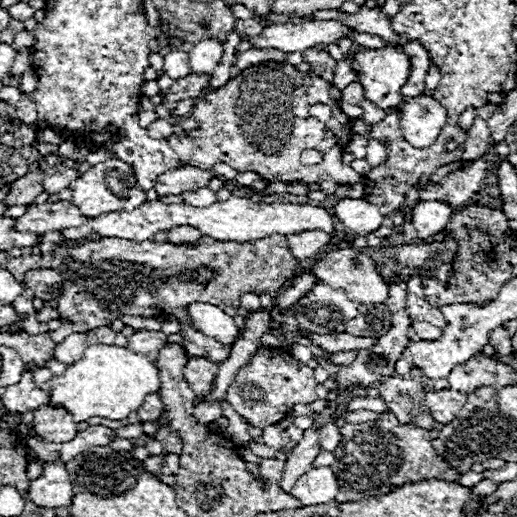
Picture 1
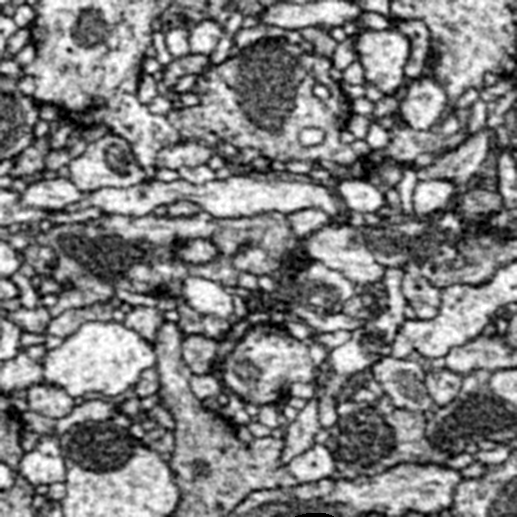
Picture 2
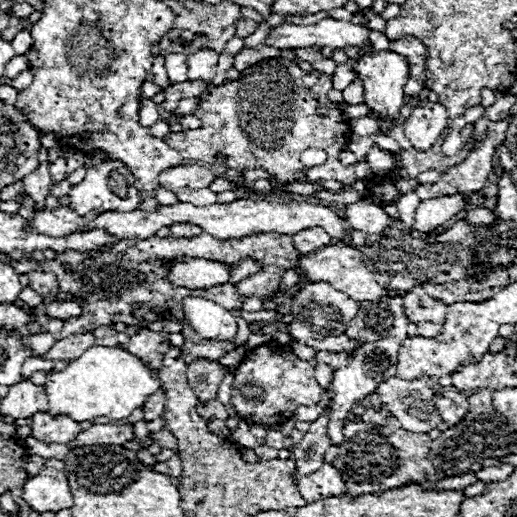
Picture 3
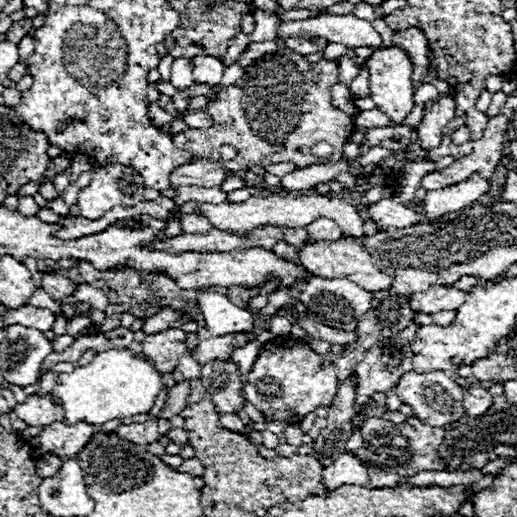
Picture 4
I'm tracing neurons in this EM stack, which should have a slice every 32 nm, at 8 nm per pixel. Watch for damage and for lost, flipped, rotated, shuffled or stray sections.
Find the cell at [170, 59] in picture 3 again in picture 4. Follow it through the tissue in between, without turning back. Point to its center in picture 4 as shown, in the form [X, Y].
[181, 74]

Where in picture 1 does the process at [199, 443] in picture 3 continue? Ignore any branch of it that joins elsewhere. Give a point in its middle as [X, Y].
[221, 498]

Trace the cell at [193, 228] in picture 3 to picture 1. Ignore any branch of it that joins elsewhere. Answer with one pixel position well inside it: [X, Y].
[185, 234]

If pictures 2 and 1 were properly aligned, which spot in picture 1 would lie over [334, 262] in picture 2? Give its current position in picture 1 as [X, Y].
[337, 282]

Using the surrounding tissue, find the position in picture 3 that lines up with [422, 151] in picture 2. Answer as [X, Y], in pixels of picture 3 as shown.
[423, 170]

